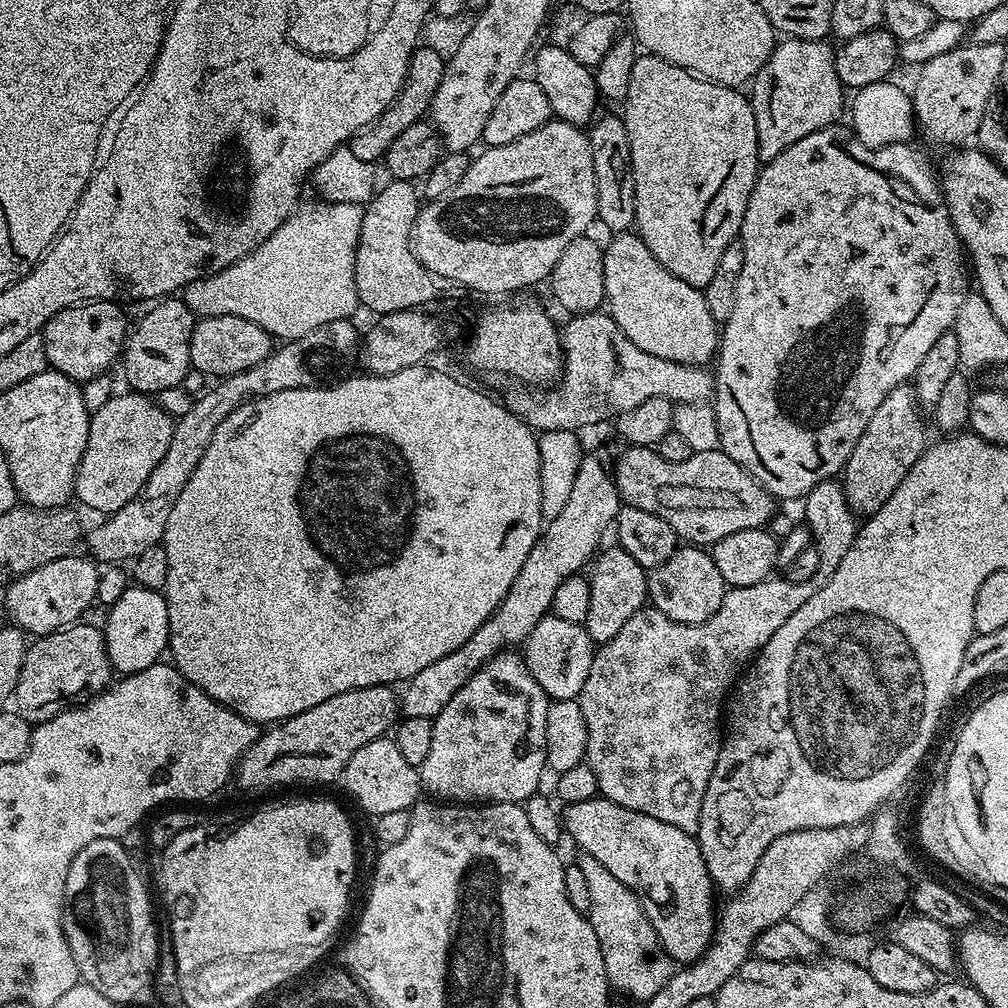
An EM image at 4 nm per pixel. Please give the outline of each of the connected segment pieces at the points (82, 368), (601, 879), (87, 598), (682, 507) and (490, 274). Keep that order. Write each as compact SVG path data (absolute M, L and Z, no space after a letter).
M90 300L62 309L44 323L49 369L66 374L70 379L83 382L103 376L112 363L121 359L126 343L124 312L114 300Z
M581 855L578 863L586 878L587 888L590 890L590 908L586 915L594 926L594 934L598 934L598 946L602 946L602 958L606 966L609 985L615 991L617 988L618 991L633 996L637 1002L654 998L654 994L658 994L658 990L662 990L662 986L666 986L666 982L674 971L673 961L669 960L667 954L664 953L654 926L650 926L636 895L626 886L622 886L622 882L618 882L618 878L614 878L614 874L610 874L610 870L606 870L606 866L602 866L602 862L598 862L598 858Z
M76 555L55 558L23 576L15 577L9 583L13 584L3 589L5 613L13 625L33 637L45 636L57 632L59 628L71 628L89 607L97 603L96 591L101 569L95 559Z
M628 446L623 450L616 460L616 468L614 464L621 501L658 514L689 545L711 546L726 538L726 534L763 528L774 515L774 497L719 448L693 452L686 462L666 462L655 448Z
M553 118L547 124L538 126L538 130L534 130L530 134L522 134L522 138L518 138L514 142L506 142L506 146L485 147L483 151L484 153L477 160L475 157L469 163L462 182L458 182L458 186L454 186L454 190L442 194L442 198L437 200L421 203L420 213L416 215L416 221L412 223L410 233L412 250L422 262L422 266L426 266L426 270L430 270L434 274L442 274L442 278L450 278L466 290L472 291L473 288L476 292L517 291L516 293L519 293L521 290L531 289L528 288L531 284L540 284L543 280L545 283L551 277L558 258L562 258L562 250L566 250L566 246L570 246L570 242L574 242L574 238L585 235L591 224L595 225L597 223L598 190L594 186L594 158L590 150L588 133L583 127Z

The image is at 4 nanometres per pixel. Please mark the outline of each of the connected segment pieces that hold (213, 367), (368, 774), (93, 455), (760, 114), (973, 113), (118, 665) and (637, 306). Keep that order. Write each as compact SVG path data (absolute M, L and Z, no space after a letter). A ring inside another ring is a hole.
M205 316L197 319L190 334L190 358L192 367L203 372L208 378L223 378L245 372L250 366L258 366L272 353L273 337L262 326L246 322L237 316Z
M381 738L366 742L362 750L354 750L354 758L346 762L342 785L356 799L356 804L372 818L391 814L394 810L409 810L422 796L422 785L417 765L406 762L395 739Z
M124 390L124 393L113 394L98 411L91 413L90 434L86 442L86 450L82 454L82 462L76 475L75 499L81 500L88 508L96 512L111 514L126 506L140 495L144 483L150 478L154 466L162 462L172 437L173 417L167 416L151 395Z
M784 38L777 43L775 50L770 54L770 58L764 63L758 70L758 74L752 77L750 81L750 99L752 101L752 109L754 110L754 122L756 123L756 137L760 140L758 142L758 154L760 155L761 161L767 162L778 158L778 154L782 154L782 150L789 148L794 142L798 142L802 138L806 138L806 134L814 134L818 130L823 128L833 127L837 123L836 120L840 116L840 111L845 111L846 108L846 89L841 84L838 78L838 70L836 69L836 54L833 45L828 45L828 42L824 40L793 40L791 38Z
M964 42L948 53L919 65L916 89L910 92L912 111L919 127L921 124L940 144L960 146L971 141L982 122L988 99L1000 82L1002 62L1006 59L1004 50L1004 44Z
M129 586L111 607L107 609L108 621L102 629L104 645L113 669L127 674L146 670L146 666L161 663L168 648L168 611L163 591L155 592L149 588Z
M635 231L622 232L611 239L604 248L604 298L606 311L622 334L638 350L646 350L654 358L707 365L718 352L718 322L706 307L703 291L670 274Z

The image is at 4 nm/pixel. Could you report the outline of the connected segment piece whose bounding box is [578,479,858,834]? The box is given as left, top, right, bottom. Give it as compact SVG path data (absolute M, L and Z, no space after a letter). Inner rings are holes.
M835 479L824 480L818 486L814 486L814 490L810 490L807 496L803 497L803 504L806 518L804 520L808 522L816 520L814 546L818 550L818 574L814 574L814 578L797 584L791 584L786 578L780 578L780 580L769 578L762 582L754 582L754 586L729 587L722 598L722 606L718 606L716 613L710 618L706 618L706 622L701 624L674 622L674 618L666 618L666 614L662 614L657 608L645 606L638 609L634 618L630 618L630 622L626 622L626 626L622 626L622 630L618 630L618 634L614 634L614 638L610 638L596 648L596 656L592 660L590 674L586 678L586 686L582 686L578 699L582 706L582 718L586 718L586 734L588 735L586 762L598 777L599 795L603 799L618 802L618 806L626 806L626 810L634 810L638 814L650 814L650 818L658 818L658 822L670 822L670 826L678 826L678 830L683 832L699 833L702 798L706 794L706 786L714 774L714 762L718 762L718 754L722 747L722 713L725 711L726 701L729 699L734 685L739 681L748 665L752 663L756 653L764 649L766 642L770 642L770 638L774 638L778 626L782 626L782 622L786 622L786 618L790 618L790 614L794 614L794 610L798 610L798 606L804 605L806 598L814 598L814 594L818 590L822 590L822 586L826 586L826 582L830 582L830 574L834 574L834 570L838 570L838 566L842 563L842 558L846 558L846 550L850 550L858 531L858 517L846 502L843 487Z

